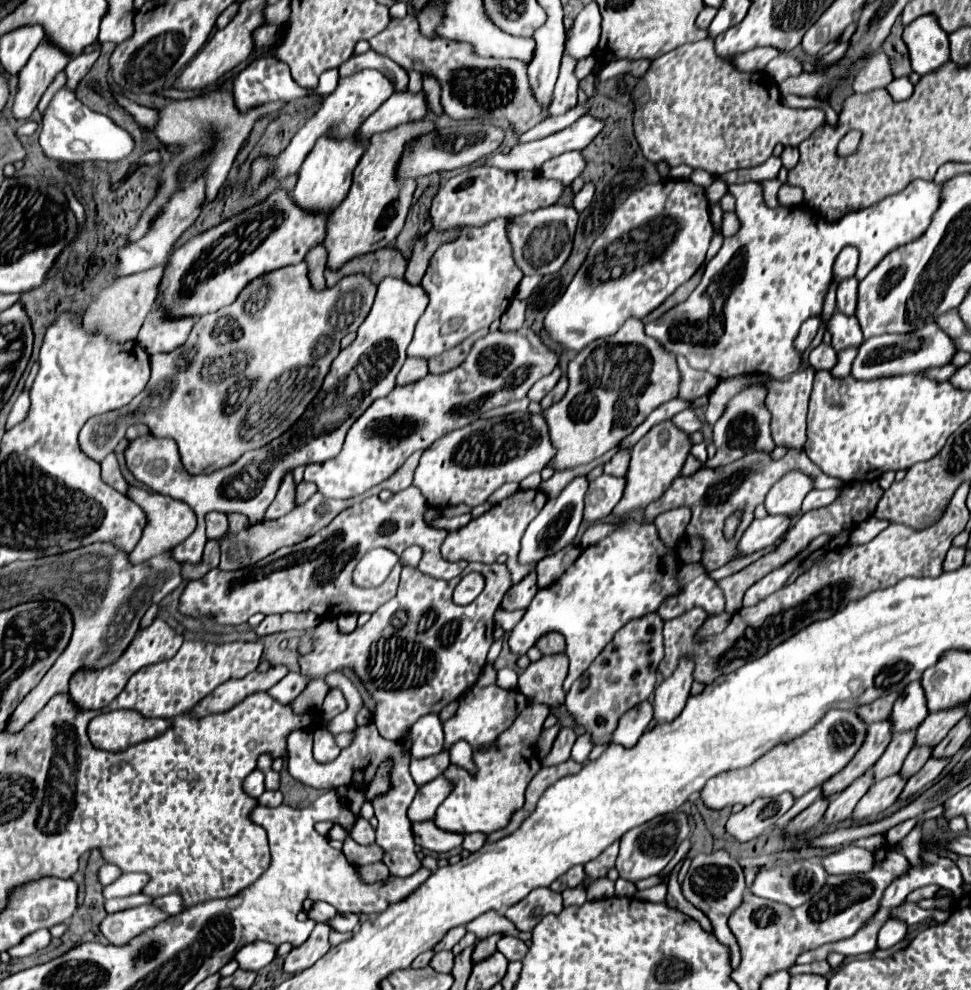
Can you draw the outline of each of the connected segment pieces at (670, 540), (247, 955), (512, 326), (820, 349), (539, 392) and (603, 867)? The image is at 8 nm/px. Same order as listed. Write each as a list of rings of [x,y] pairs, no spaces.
[[[673,509],[673,511],[661,513],[655,519],[655,527],[657,527],[659,539],[663,539],[663,543],[669,545],[669,549],[677,547],[677,543],[685,535],[685,527],[687,527],[689,519],[691,519],[691,511],[689,509]]]
[[[255,941],[253,945],[245,945],[245,949],[241,949],[241,953],[237,953],[237,961],[241,969],[249,969],[249,971],[259,971],[265,965],[269,965],[277,955],[277,947],[269,945],[269,943],[259,943]]]
[[[513,299],[511,301],[511,305],[507,307],[507,311],[503,313],[503,317],[501,317],[501,331],[519,331],[521,327],[523,327],[523,313],[525,313],[525,307],[527,307],[527,303],[525,301],[521,301],[521,299]]]
[[[821,343],[809,353],[809,365],[813,365],[815,369],[831,369],[835,363],[837,363],[837,357],[831,345]]]
[[[555,367],[547,377],[543,377],[541,381],[537,381],[531,389],[529,389],[529,393],[527,393],[527,397],[531,399],[531,401],[541,401],[553,387],[555,387],[555,383],[557,383],[557,379],[561,377],[561,369],[559,367]]]
[[[613,843],[613,845],[609,845],[597,859],[589,861],[589,863],[585,865],[587,877],[599,879],[599,877],[607,875],[607,871],[615,865],[615,859],[617,859],[617,847],[619,847],[619,843]]]

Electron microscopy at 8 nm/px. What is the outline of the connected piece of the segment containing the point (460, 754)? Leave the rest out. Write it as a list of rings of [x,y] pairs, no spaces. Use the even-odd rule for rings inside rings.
[[[455,741],[451,747],[449,747],[449,753],[451,753],[451,763],[455,765],[463,765],[467,767],[469,771],[475,771],[475,765],[473,765],[473,759],[471,759],[471,753],[473,749],[467,745],[467,741]]]

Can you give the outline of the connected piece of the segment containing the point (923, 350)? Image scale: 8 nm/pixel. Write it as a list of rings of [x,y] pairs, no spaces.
[[[929,323],[911,333],[879,335],[863,341],[859,347],[859,355],[855,359],[853,377],[861,381],[869,381],[869,379],[881,379],[881,377],[903,375],[903,373],[921,373],[927,367],[947,365],[953,353],[955,353],[955,347],[953,347],[953,341],[947,337],[947,333],[941,331],[935,323]]]

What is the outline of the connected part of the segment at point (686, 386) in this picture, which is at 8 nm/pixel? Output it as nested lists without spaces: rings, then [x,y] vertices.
[[[677,357],[677,365],[679,365],[679,373],[681,373],[681,385],[679,385],[677,397],[687,403],[695,401],[701,395],[711,393],[719,385],[719,379],[715,375],[691,369],[685,361],[685,357]]]

